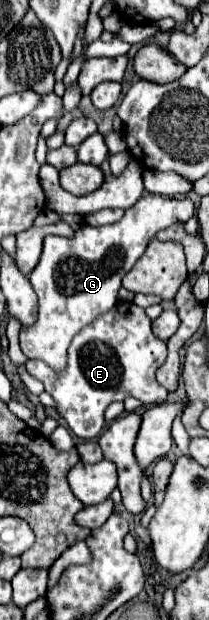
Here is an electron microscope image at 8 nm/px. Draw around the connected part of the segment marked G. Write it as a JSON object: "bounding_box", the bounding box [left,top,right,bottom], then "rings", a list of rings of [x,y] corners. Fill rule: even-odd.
{"bounding_box":[19,195,193,371],"rings":[[[145,195],[125,211],[121,221],[113,225],[85,225],[81,231],[75,231],[73,239],[47,235],[41,261],[29,275],[39,297],[39,317],[33,327],[21,329],[19,333],[21,351],[27,359],[41,359],[53,371],[63,371],[63,367],[67,367],[67,349],[73,337],[99,315],[115,307],[123,275],[145,253],[155,233],[175,223],[185,223],[193,213],[193,201],[187,197],[173,199],[163,195]]]}

